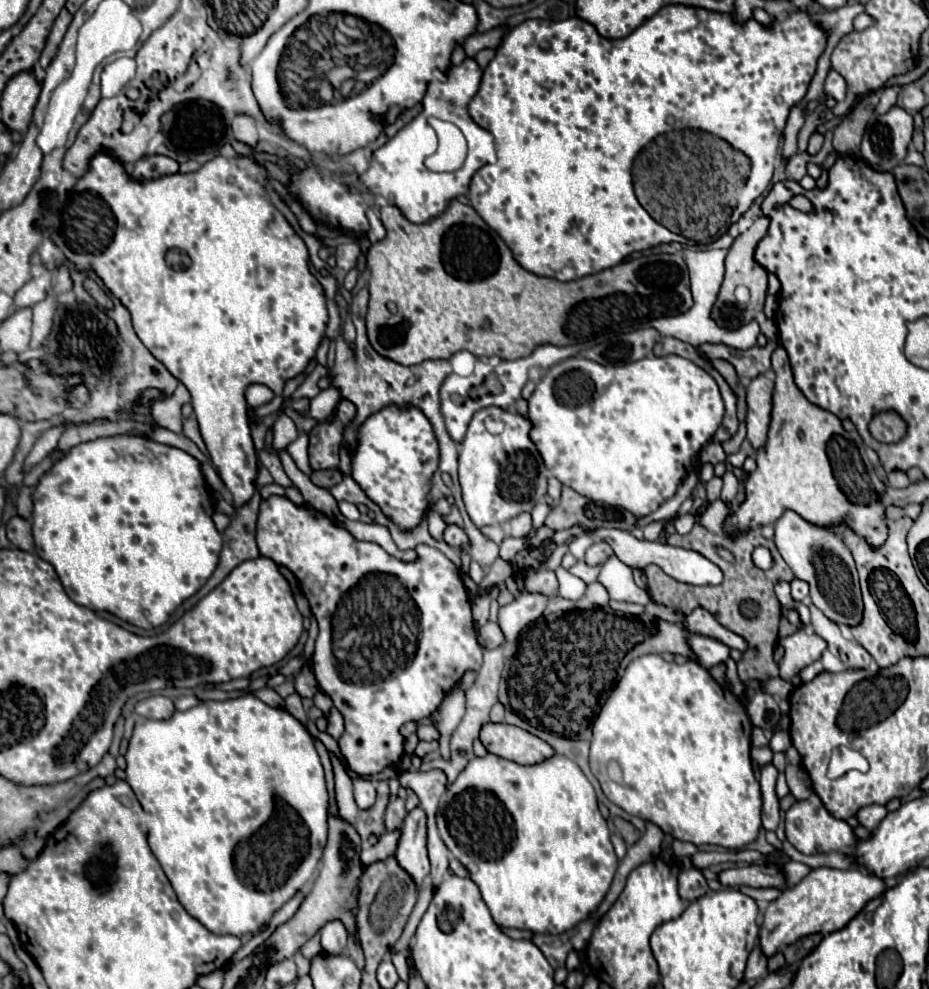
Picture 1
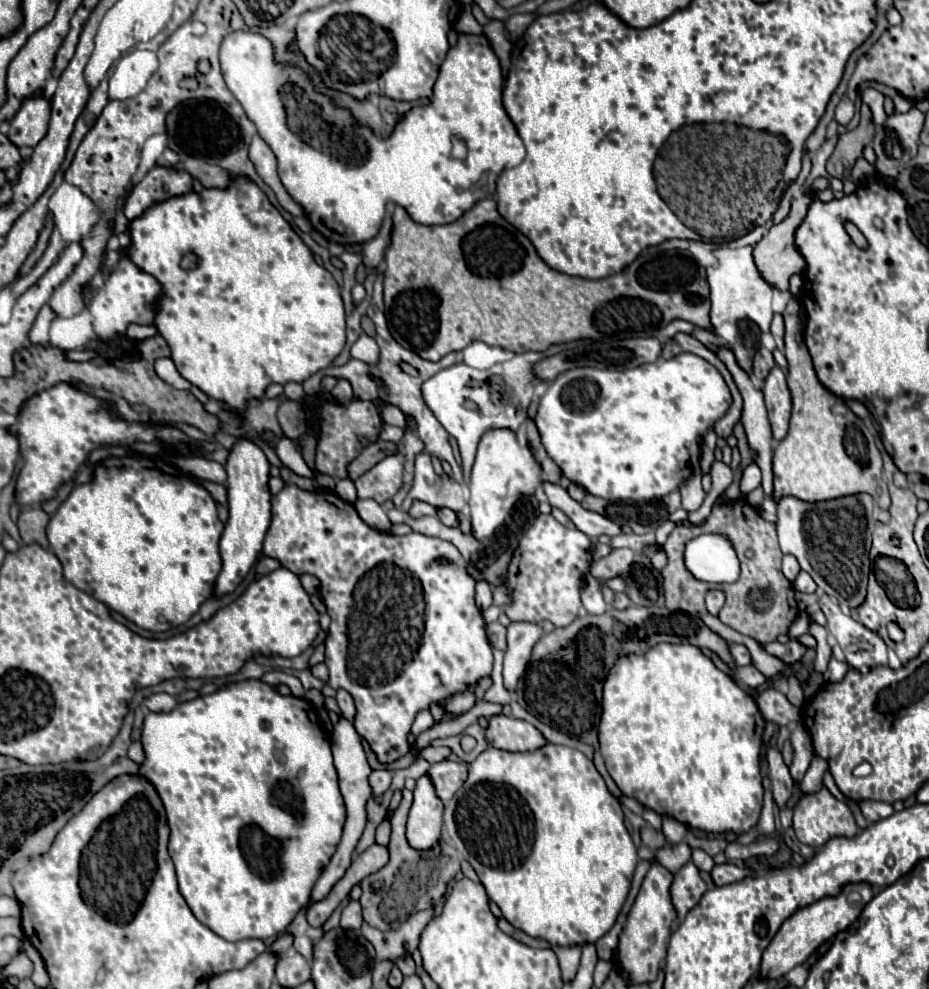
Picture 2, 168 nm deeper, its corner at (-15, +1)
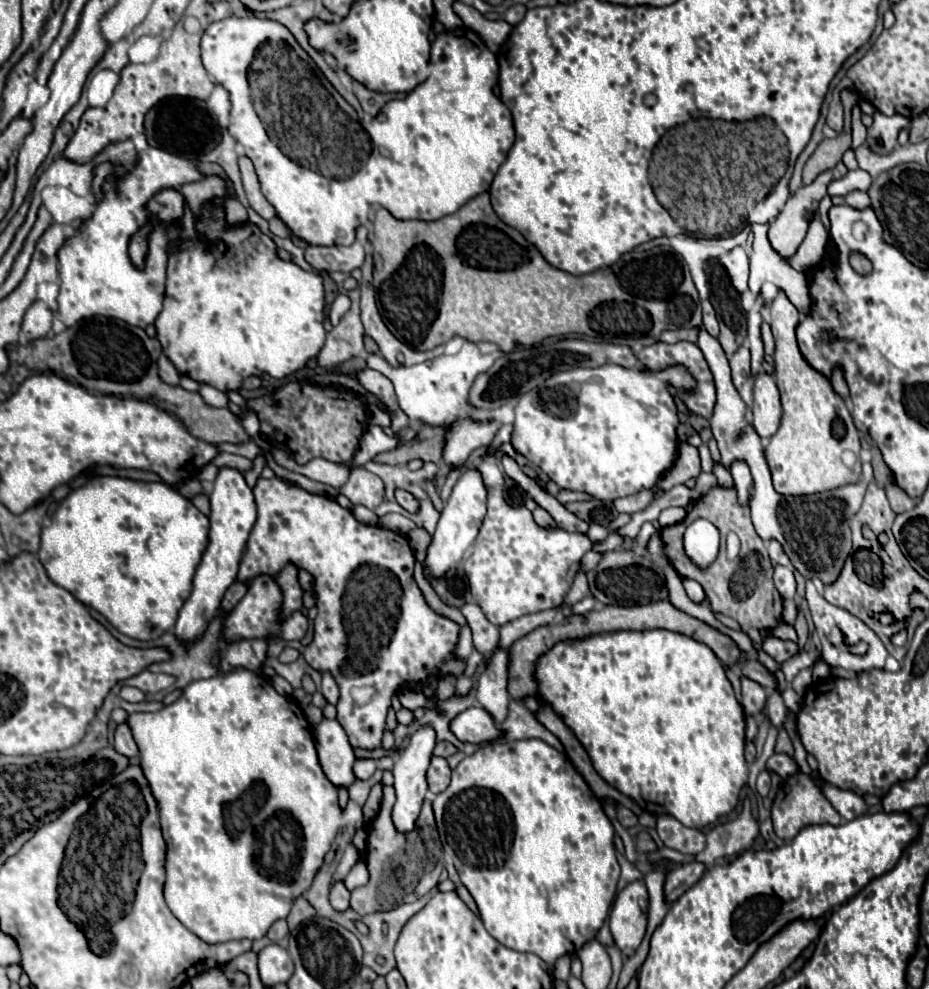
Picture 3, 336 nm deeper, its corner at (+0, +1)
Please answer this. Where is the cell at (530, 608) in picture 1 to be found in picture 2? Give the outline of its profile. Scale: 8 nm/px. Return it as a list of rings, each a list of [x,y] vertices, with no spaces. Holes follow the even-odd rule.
[[[511,623],[507,629],[507,649],[503,657],[503,685],[507,691],[515,691],[517,681],[523,677],[531,659],[535,641],[543,635],[541,625]]]

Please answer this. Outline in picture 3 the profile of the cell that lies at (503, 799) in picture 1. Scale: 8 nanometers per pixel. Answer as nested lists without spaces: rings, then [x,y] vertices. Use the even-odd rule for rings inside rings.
[[[522,739],[522,741],[510,741],[510,743],[484,745],[476,753],[464,757],[458,763],[458,767],[452,771],[452,781],[450,781],[448,789],[436,795],[432,807],[434,807],[434,817],[436,817],[436,827],[440,833],[442,847],[452,857],[452,863],[458,869],[460,881],[474,897],[474,901],[480,909],[484,927],[488,929],[488,933],[494,939],[498,939],[502,945],[506,945],[514,951],[536,953],[542,961],[546,961],[552,967],[558,957],[576,953],[586,941],[592,941],[598,935],[604,919],[608,917],[612,899],[616,895],[616,883],[620,877],[620,865],[618,865],[614,841],[612,841],[614,827],[612,827],[608,815],[604,813],[602,803],[590,791],[588,783],[582,779],[582,775],[574,769],[574,765],[560,751],[556,751],[542,739]]]

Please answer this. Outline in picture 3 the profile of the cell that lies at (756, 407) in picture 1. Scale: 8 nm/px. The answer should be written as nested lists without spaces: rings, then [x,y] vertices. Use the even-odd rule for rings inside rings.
[[[760,371],[754,379],[754,403],[752,403],[752,423],[760,437],[772,437],[778,431],[782,417],[780,395],[774,377]]]

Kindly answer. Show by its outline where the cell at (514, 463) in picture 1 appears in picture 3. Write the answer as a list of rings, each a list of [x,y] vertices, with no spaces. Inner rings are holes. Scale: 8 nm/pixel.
[[[470,467],[466,469],[458,483],[452,489],[450,499],[446,501],[436,533],[432,537],[432,545],[428,547],[428,555],[426,555],[426,573],[434,575],[434,577],[442,577],[448,569],[454,569],[456,563],[464,557],[464,553],[470,549],[470,545],[474,543],[474,539],[478,537],[484,513],[486,513],[486,495],[488,489],[482,481],[482,475],[478,469]]]

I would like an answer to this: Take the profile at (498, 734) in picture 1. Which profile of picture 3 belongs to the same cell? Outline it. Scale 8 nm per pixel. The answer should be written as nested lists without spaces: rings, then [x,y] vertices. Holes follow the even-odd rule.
[[[470,707],[450,723],[452,733],[464,743],[492,743],[498,741],[504,731],[494,725],[492,715],[482,707]]]

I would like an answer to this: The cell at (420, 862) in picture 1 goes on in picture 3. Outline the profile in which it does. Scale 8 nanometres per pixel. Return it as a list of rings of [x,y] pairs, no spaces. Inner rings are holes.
[[[420,729],[416,735],[412,735],[410,745],[404,749],[404,753],[396,759],[394,763],[394,789],[396,789],[396,805],[392,811],[392,821],[398,829],[398,833],[410,833],[416,827],[416,819],[420,815],[422,803],[424,803],[424,795],[428,791],[426,785],[426,769],[432,757],[432,749],[436,743],[436,735],[432,729]]]

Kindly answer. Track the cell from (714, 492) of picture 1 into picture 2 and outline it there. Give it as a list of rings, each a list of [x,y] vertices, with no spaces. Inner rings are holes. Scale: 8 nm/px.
[[[713,461],[711,465],[711,471],[709,474],[712,479],[711,493],[713,493],[713,505],[719,498],[719,495],[723,495],[723,491],[729,487],[729,483],[733,481],[733,471],[731,467],[727,467],[723,461]]]

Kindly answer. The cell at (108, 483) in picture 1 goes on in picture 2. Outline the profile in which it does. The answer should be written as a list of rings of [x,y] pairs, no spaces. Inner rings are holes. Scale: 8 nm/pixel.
[[[107,459],[103,465],[103,473],[95,473],[91,483],[75,487],[51,517],[47,525],[51,551],[59,557],[63,575],[71,585],[99,599],[137,627],[161,633],[165,621],[173,627],[183,625],[213,595],[213,583],[221,569],[219,537],[223,523],[217,517],[215,501],[189,475],[165,475],[157,469],[133,471],[117,465],[115,459]]]

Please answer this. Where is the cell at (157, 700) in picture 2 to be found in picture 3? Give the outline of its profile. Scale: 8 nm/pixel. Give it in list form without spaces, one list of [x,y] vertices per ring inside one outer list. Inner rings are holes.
[[[122,687],[120,697],[126,699],[126,701],[130,701],[130,703],[138,703],[138,701],[146,699],[146,695],[140,689],[136,689],[136,687]]]

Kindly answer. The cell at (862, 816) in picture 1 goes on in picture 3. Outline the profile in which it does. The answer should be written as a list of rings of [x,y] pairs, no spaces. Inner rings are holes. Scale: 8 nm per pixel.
[[[824,783],[822,793],[824,793],[824,797],[832,803],[832,807],[834,807],[844,819],[848,819],[848,821],[852,821],[852,819],[868,813],[868,807],[866,807],[864,799],[862,799],[860,795],[852,793],[852,791],[842,791],[842,789],[834,787],[834,785]]]

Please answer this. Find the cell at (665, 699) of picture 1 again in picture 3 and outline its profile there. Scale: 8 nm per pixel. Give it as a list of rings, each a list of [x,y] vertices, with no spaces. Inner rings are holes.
[[[652,629],[652,631],[616,631],[616,633],[604,633],[594,635],[588,639],[576,639],[576,641],[562,641],[554,645],[546,655],[538,659],[536,665],[536,679],[538,679],[538,691],[544,701],[548,701],[556,713],[562,715],[564,723],[574,731],[586,753],[590,755],[590,761],[598,775],[608,781],[614,789],[634,799],[646,813],[652,815],[672,815],[682,825],[690,827],[690,821],[696,829],[702,829],[706,825],[716,823],[720,817],[730,815],[740,799],[740,789],[748,781],[748,767],[744,761],[744,711],[738,703],[730,681],[726,679],[726,673],[718,661],[718,657],[702,643],[664,629]]]

